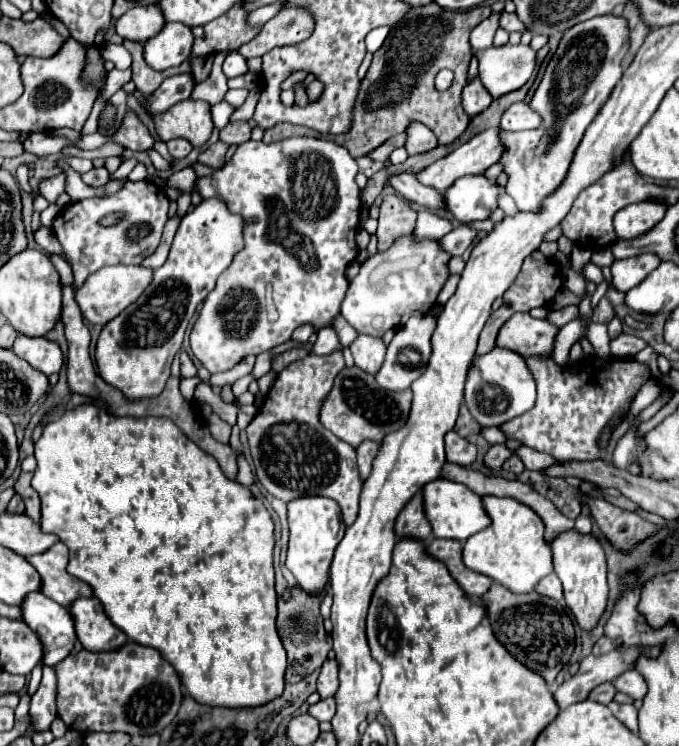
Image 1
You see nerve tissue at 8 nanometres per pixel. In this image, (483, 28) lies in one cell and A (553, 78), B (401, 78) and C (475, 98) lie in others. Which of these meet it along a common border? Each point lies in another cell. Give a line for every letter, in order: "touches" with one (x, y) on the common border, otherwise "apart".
A: apart
B: touches (475, 26)
C: apart

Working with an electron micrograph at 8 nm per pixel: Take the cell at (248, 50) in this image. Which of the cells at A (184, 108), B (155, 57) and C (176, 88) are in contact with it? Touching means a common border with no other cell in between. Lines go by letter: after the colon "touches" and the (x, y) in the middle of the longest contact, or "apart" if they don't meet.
A: apart
B: apart
C: apart

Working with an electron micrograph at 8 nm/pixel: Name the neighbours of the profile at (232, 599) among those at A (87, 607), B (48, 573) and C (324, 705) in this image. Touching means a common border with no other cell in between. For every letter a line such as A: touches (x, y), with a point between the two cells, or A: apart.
A: touches (110, 618)
B: touches (73, 574)
C: apart

